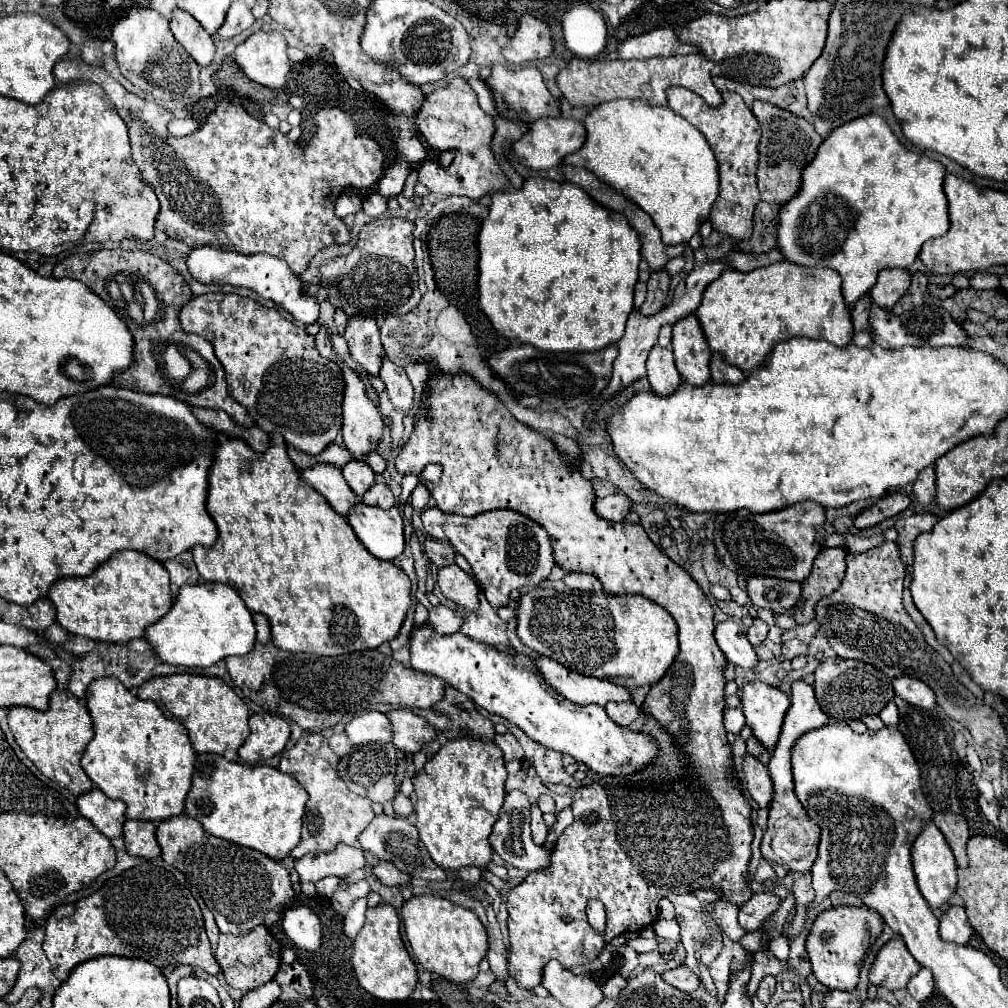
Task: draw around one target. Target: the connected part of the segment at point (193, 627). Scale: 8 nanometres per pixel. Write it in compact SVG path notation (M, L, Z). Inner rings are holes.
M201 581L183 585L171 611L147 627L145 639L169 665L211 667L229 655L247 655L255 645L253 615L233 587Z

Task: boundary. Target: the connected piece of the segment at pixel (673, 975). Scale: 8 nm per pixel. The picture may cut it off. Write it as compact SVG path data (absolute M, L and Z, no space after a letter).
M681 965L677 969L671 969L671 971L665 971L661 977L663 977L665 983L673 985L675 989L679 989L683 993L693 993L701 983L699 977L693 971L689 971L685 965Z

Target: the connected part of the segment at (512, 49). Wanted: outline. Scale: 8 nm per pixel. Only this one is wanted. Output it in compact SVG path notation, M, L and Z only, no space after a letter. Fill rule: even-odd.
M523 15L511 43L503 49L507 61L535 61L553 53L551 31L545 21Z

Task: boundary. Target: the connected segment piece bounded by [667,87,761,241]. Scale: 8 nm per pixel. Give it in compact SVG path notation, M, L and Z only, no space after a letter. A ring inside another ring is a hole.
M669 87L667 89L669 107L685 117L691 125L695 125L705 137L711 151L719 163L719 197L713 203L709 221L713 231L725 233L735 241L743 241L751 237L753 227L753 209L759 203L759 189L757 189L757 145L759 145L759 123L753 117L751 109L743 103L737 93L723 93L721 107L709 107L697 93L685 87Z

